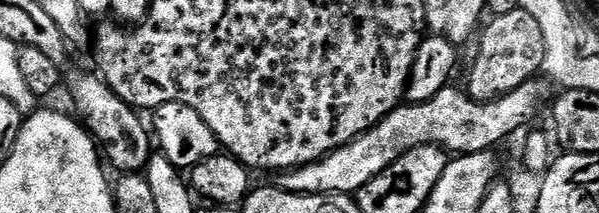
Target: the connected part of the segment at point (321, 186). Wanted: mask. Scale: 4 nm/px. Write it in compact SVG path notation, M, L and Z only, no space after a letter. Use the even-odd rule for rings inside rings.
M537 79L529 80L524 86L516 86L508 94L504 94L498 100L473 100L461 87L447 86L436 94L428 102L412 104L403 102L394 111L390 112L374 128L370 128L362 136L357 136L352 142L348 142L335 152L329 152L324 158L320 158L311 164L305 164L302 168L296 168L289 172L281 173L277 177L277 187L284 192L305 192L307 196L324 196L327 194L357 194L376 174L388 170L396 158L408 154L408 150L416 150L416 146L436 144L445 148L450 154L476 154L497 149L501 140L509 138L513 132L518 132L538 112L542 104L542 88Z

